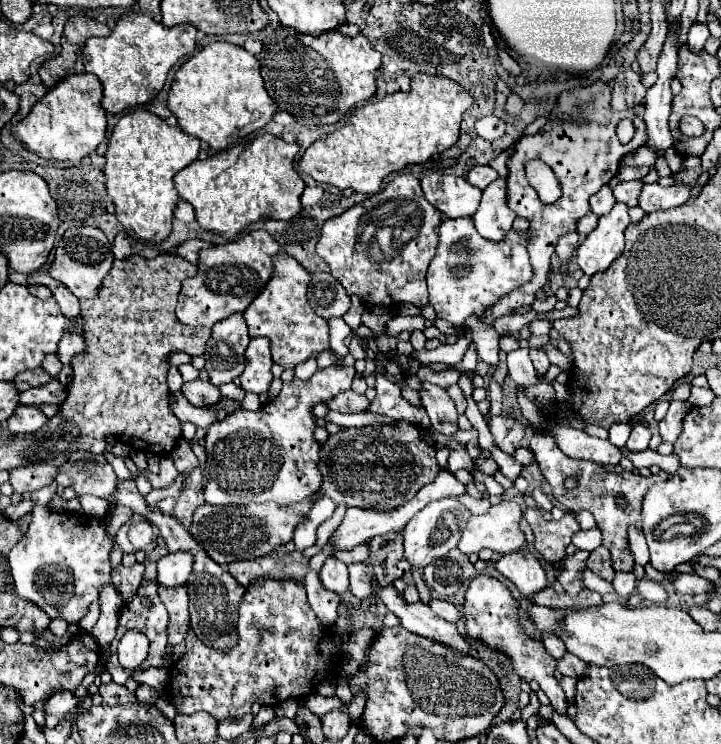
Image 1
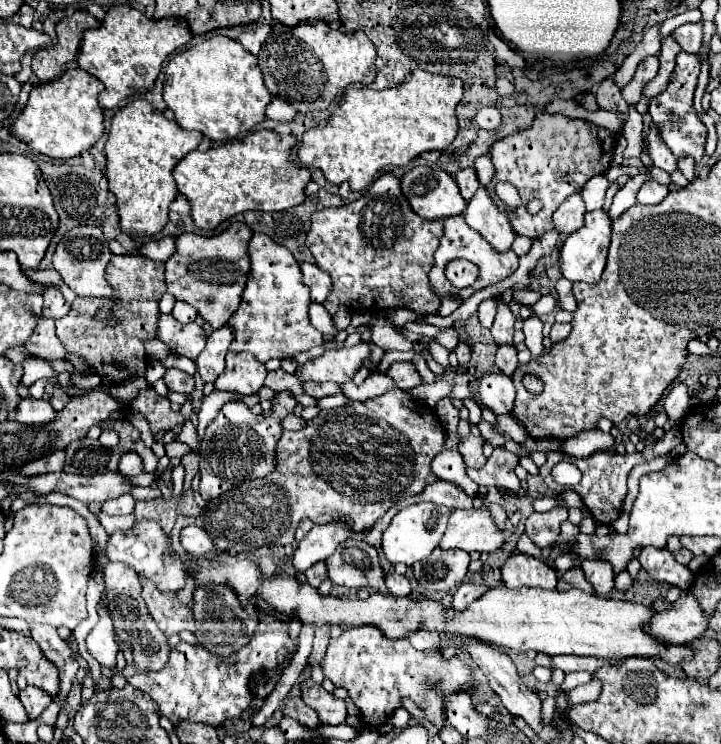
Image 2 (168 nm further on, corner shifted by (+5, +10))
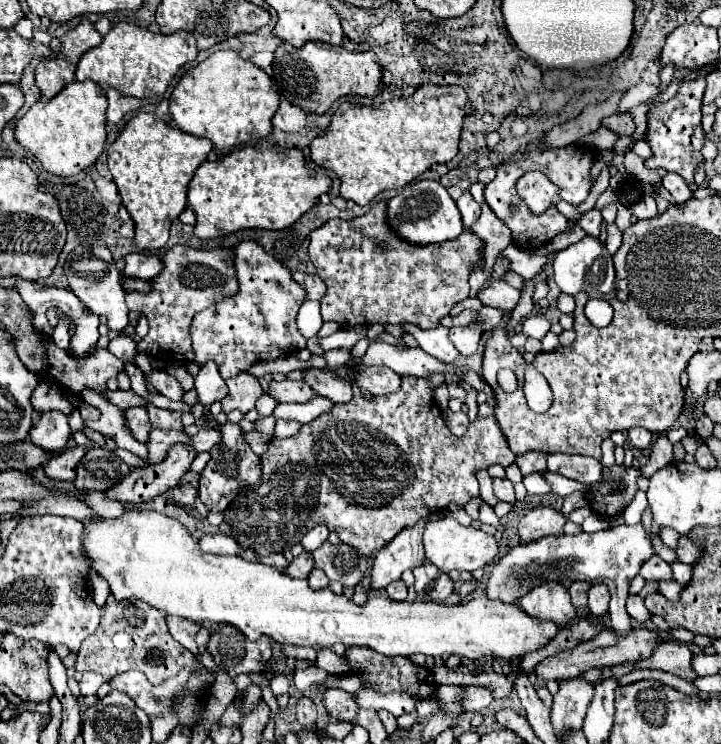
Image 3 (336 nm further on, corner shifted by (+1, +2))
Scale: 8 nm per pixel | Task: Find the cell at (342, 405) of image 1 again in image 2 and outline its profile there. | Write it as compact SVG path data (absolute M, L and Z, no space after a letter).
M303 382L303 390L305 394L313 396L313 398L325 398L325 396L333 396L333 394L339 394L341 392L341 386L333 384L333 382L323 382L323 384L317 384L317 382Z

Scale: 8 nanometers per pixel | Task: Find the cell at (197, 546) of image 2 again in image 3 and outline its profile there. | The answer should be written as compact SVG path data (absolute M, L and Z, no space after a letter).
M207 534L199 540L199 546L203 552L221 554L221 556L241 556L241 546L237 546L237 540L225 534Z

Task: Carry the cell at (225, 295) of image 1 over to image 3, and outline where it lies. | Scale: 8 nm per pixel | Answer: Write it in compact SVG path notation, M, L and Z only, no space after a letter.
M173 246L167 250L167 254L161 258L163 270L159 276L151 280L151 290L145 292L127 292L125 300L129 310L139 310L149 321L149 332L145 338L137 343L137 352L145 352L149 356L168 357L179 354L179 362L193 362L193 348L191 348L191 337L189 327L193 316L203 310L205 306L213 306L221 302L223 298L237 294L237 278L233 268L233 252L227 248L213 248L213 250L197 250L189 246Z

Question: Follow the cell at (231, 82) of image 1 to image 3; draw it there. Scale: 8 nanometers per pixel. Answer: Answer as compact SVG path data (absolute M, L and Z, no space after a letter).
M213 52L207 60L193 66L181 76L177 86L173 88L169 100L169 112L175 124L179 126L179 130L189 132L193 136L209 138L215 144L215 148L229 150L251 140L261 140L269 136L269 132L273 130L271 118L279 108L279 94L271 86L273 86L271 78L261 68L257 68L251 60L243 60L237 52Z

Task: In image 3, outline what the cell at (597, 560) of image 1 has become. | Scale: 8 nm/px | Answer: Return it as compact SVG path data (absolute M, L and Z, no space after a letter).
M591 584L589 588L589 610L593 616L603 616L607 614L609 606L609 590L603 584Z

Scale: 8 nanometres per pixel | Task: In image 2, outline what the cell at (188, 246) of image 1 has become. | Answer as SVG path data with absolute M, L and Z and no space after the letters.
M163 236L159 240L149 240L139 248L139 254L153 260L169 260L175 250L175 236Z

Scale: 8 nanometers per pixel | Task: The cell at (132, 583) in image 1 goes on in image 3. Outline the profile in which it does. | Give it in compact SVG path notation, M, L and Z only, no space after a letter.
M113 596L107 598L107 604L105 608L101 610L101 624L99 628L95 630L93 636L89 636L83 646L81 646L81 652L77 656L77 666L75 670L77 672L97 672L101 676L105 676L107 680L121 674L121 672L129 672L129 670L139 670L147 676L147 680L151 684L161 684L165 682L167 678L175 676L183 666L193 666L193 670L197 670L197 678L193 678L193 686L207 686L205 688L205 694L207 690L213 686L215 682L215 676L213 672L209 672L199 660L195 654L191 654L189 650L185 650L177 640L173 640L173 636L169 634L169 628L167 628L167 620L165 620L165 614L161 614L161 610L153 610L153 606L141 602L141 600L129 600L129 602L117 602Z

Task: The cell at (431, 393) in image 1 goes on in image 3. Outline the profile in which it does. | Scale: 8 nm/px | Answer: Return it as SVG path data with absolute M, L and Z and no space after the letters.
M361 366L355 370L353 384L371 394L389 394L399 390L401 376L385 366Z

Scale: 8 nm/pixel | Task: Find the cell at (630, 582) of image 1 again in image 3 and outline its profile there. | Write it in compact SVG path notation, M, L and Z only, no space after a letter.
M629 596L629 600L627 600L627 612L637 622L649 622L653 618L653 614L645 608L641 596Z

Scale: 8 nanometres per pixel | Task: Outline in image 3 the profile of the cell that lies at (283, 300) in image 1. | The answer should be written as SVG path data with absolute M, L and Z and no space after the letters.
M245 240L235 246L233 254L239 294L235 298L225 298L225 302L219 302L217 306L201 310L191 324L195 364L203 366L213 360L225 380L257 362L275 360L303 350L307 342L295 324L305 290L291 278L291 272L261 250L261 246L253 240Z

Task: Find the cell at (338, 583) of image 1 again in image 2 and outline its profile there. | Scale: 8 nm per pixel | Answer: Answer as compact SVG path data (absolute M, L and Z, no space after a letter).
M317 562L317 564L313 564L305 574L307 574L309 584L311 584L313 588L317 588L323 580L327 580L327 566L325 566L325 562Z

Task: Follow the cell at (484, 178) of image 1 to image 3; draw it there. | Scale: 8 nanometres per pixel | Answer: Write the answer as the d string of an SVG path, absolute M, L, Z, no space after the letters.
M463 192L463 196L457 200L457 208L459 208L459 212L461 212L463 226L465 226L467 230L471 230L471 226L477 222L477 218L479 218L479 214L481 214L479 204L471 198L469 192Z

